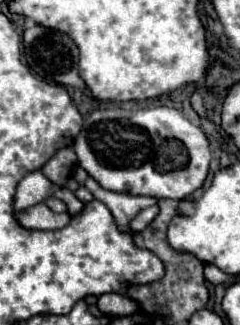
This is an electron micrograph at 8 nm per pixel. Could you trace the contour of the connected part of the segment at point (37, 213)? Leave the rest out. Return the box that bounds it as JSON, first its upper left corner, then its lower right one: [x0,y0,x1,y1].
[16,203,70,229]

